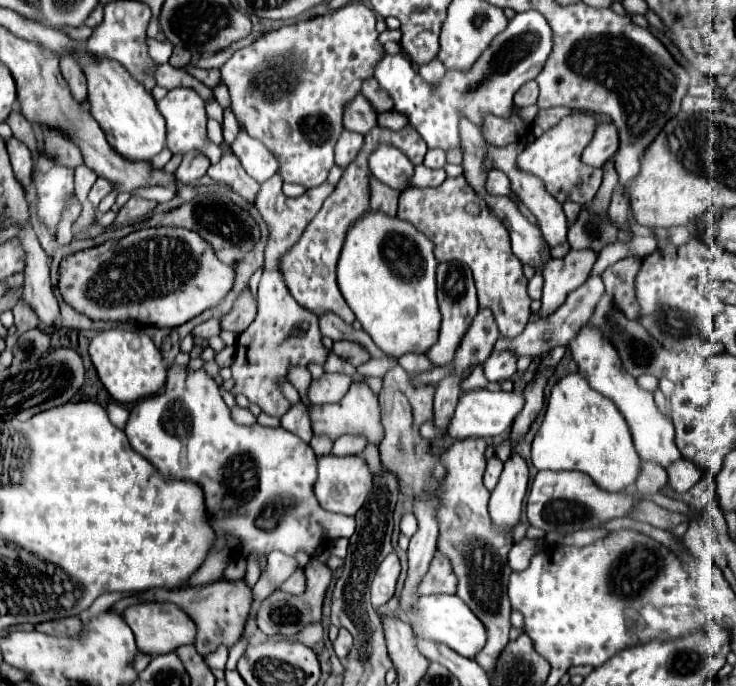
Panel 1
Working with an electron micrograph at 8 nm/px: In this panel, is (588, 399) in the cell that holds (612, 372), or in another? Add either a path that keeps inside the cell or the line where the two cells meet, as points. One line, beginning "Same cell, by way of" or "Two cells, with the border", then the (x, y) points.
Two cells, with the border (578, 372), (585, 376), (591, 389), (611, 399), (617, 406), (617, 409), (623, 414), (623, 417), (629, 424), (637, 453), (641, 459)

